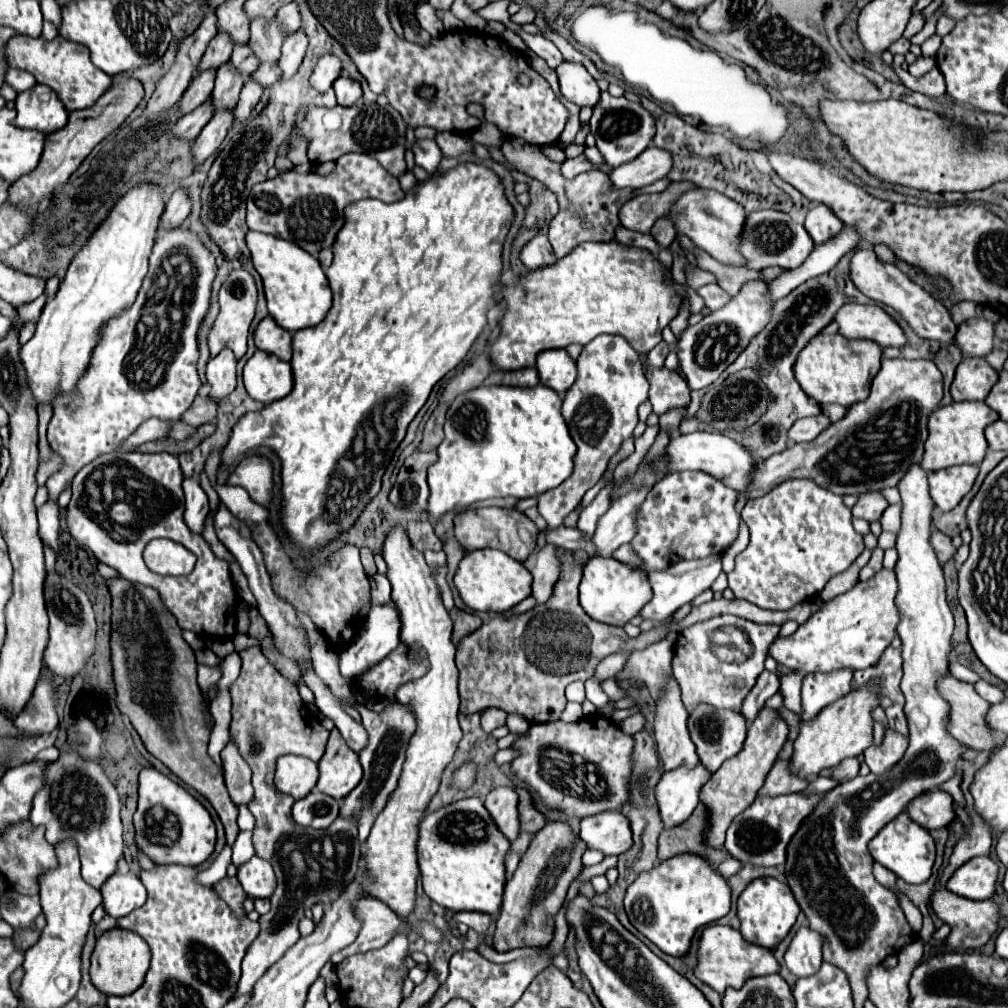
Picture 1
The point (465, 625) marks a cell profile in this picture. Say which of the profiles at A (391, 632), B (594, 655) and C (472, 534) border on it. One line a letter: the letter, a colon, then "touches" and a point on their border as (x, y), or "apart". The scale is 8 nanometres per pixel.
A: apart
B: touches (469, 632)
C: apart

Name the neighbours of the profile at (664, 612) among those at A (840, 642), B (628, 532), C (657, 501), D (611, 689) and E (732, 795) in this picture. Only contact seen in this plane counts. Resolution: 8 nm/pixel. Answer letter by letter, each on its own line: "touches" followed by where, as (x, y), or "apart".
A: apart
B: apart
C: touches (685, 559)
D: apart
E: apart

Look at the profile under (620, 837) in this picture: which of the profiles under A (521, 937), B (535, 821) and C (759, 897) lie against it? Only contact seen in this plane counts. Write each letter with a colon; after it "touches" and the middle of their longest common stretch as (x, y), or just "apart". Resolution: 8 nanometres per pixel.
A: touches (583, 840)
B: apart
C: apart

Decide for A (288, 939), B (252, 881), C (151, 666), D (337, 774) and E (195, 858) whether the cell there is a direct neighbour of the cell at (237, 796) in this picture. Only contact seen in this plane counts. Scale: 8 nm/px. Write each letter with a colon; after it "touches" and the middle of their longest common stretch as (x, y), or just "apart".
A: touches (248, 767)
B: apart
C: touches (227, 789)
D: apart
E: apart

